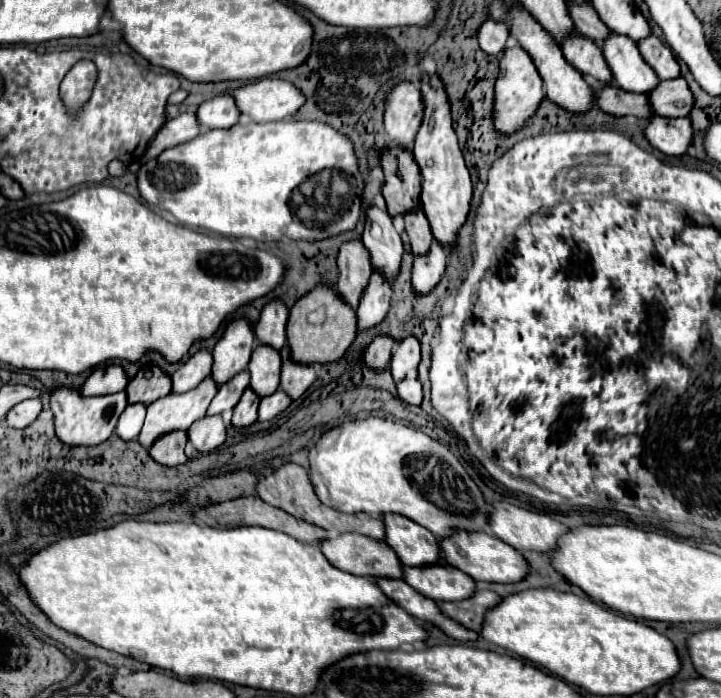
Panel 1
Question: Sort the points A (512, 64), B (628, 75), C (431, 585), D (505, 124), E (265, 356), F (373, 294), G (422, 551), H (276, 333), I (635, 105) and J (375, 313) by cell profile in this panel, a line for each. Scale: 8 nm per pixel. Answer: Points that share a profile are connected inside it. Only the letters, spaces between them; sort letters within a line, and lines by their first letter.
A D
B
C
E
F J
G
H
I

